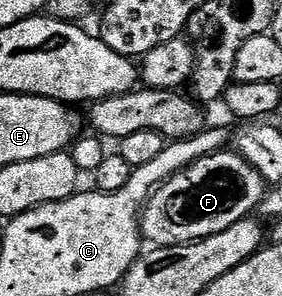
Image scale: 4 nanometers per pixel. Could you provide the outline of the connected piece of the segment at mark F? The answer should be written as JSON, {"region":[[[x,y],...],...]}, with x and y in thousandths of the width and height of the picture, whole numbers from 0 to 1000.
{"region":[[[833,507],[762,510],[606,591],[543,642],[496,720],[496,787],[521,818],[525,807],[539,818],[543,838],[695,821],[883,736],[918,703],[940,655],[943,622],[915,571],[887,561]]]}

